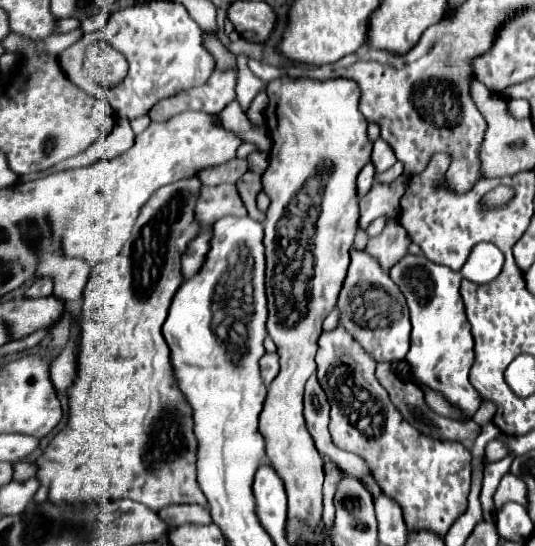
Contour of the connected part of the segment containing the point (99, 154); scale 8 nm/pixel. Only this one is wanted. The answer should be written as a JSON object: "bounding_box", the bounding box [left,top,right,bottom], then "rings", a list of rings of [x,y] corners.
{"bounding_box":[52,119,134,171],"rings":[[[118,119],[114,133],[110,133],[110,137],[104,137],[100,141],[96,141],[90,149],[86,149],[84,153],[62,161],[60,165],[52,167],[52,171],[66,171],[66,169],[76,169],[76,167],[90,167],[102,159],[112,159],[118,157],[122,153],[126,153],[132,145],[134,145],[134,131],[130,127],[128,121]]]}

